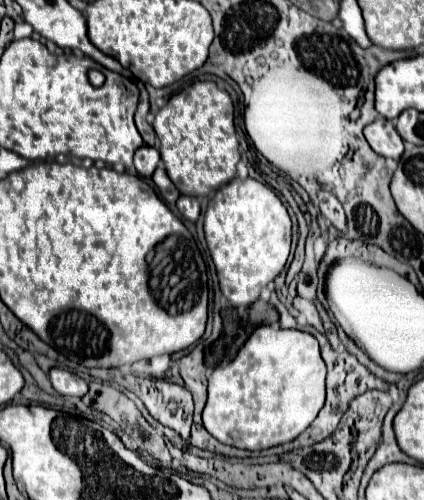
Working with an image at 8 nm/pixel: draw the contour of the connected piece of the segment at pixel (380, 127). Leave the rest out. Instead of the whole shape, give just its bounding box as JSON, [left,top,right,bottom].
[364,116,404,160]

